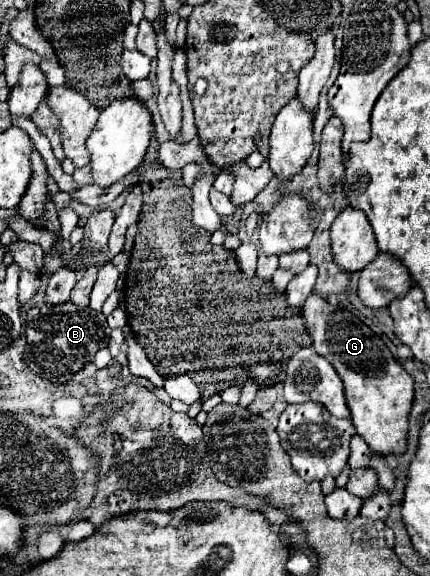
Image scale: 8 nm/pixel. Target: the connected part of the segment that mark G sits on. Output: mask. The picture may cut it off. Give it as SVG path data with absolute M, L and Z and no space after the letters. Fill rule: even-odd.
M312 293L302 307L302 319L304 319L304 325L310 333L310 337L312 337L312 349L318 351L318 355L326 357L334 365L334 369L338 371L340 379L344 381L344 395L346 395L346 403L350 407L350 415L352 415L352 423L356 427L356 433L368 443L368 447L374 453L380 453L380 455L402 453L406 447L406 429L408 429L406 419L410 413L412 399L414 399L412 377L392 357L392 353L384 345L384 341L368 325L364 325L358 317L354 317L350 309L330 305L324 297Z

